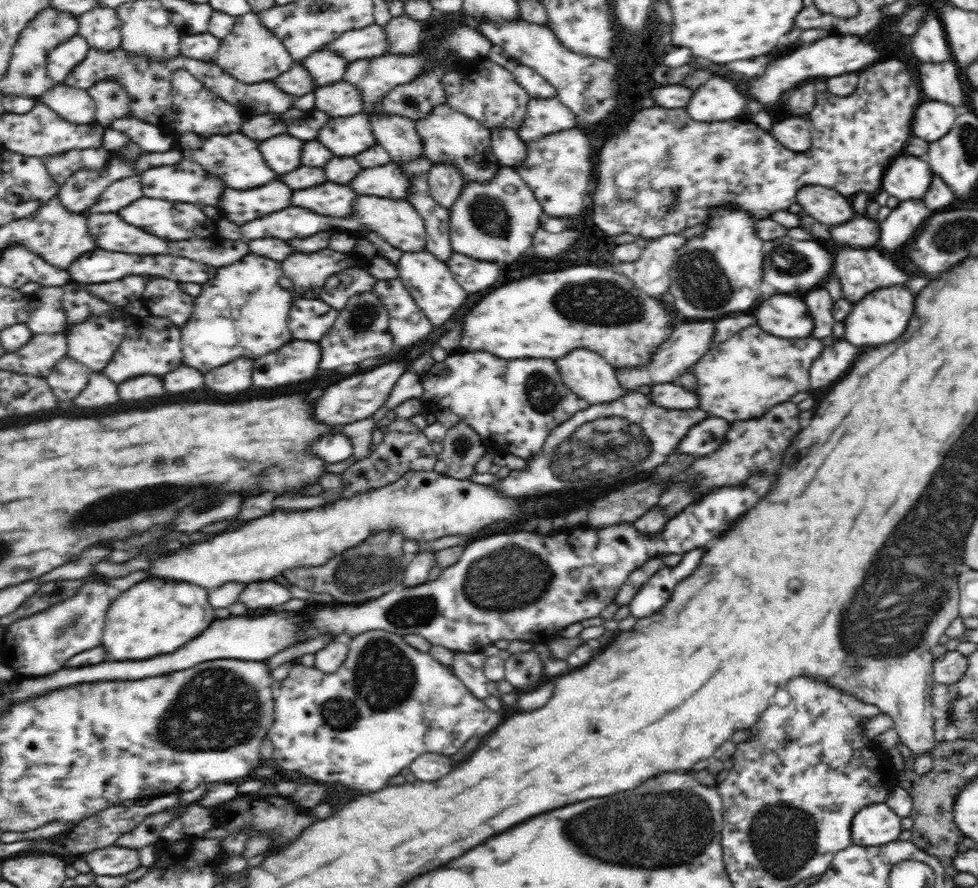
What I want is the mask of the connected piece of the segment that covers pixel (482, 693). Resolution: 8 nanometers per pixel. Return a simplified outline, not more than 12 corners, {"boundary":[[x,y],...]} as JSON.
{"boundary":[[454,654],[454,672],[476,698],[488,696],[486,656]]}

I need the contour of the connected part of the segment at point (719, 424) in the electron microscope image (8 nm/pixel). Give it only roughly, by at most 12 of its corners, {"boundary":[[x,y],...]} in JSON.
{"boundary":[[709,416],[688,430],[676,453],[708,456],[731,428]]}

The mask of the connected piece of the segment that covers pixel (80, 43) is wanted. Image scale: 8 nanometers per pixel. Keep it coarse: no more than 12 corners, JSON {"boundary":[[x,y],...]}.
{"boundary":[[74,35],[51,50],[47,71],[61,83],[90,45]]}

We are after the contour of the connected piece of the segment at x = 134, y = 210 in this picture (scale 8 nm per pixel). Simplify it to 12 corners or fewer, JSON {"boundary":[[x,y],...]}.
{"boundary":[[140,198],[120,216],[158,238],[206,238],[196,206]]}

